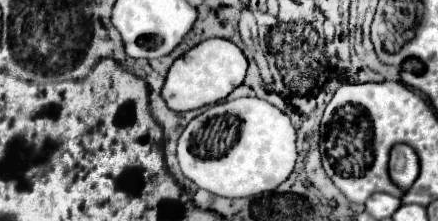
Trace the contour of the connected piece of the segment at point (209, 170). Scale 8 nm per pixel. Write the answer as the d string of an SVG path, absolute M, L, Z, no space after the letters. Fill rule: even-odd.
M258 97L224 101L224 103L212 105L204 115L188 123L188 127L184 129L178 141L178 161L180 161L182 173L190 181L194 181L200 189L206 189L220 197L254 197L266 191L274 191L294 171L296 157L298 157L296 129L290 123L290 117L284 115L274 105L270 105L268 101L262 101ZM214 107L222 107L222 111L228 111L230 117L238 119L238 135L232 147L228 147L224 155L200 157L196 153L194 141L198 131L214 117Z

